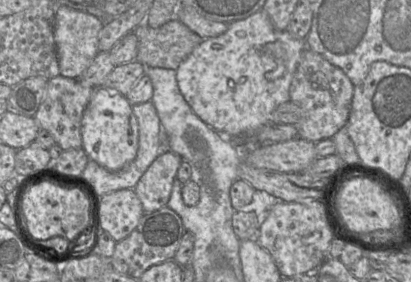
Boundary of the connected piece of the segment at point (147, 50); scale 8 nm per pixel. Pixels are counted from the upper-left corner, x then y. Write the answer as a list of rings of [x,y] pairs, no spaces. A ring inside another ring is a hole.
[[[177,18],[158,28],[141,24],[133,32],[138,39],[136,60],[152,68],[176,70],[203,40]]]

